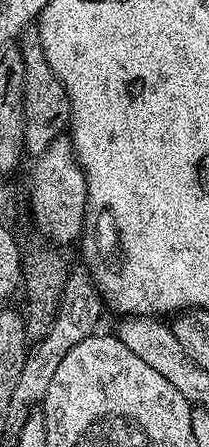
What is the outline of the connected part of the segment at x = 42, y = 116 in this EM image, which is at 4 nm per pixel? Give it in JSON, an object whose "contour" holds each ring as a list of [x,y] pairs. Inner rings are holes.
{"contour":[[[35,24],[24,26],[21,29],[19,45],[23,58],[23,116],[25,117],[23,150],[26,155],[36,156],[43,153],[51,144],[51,140],[60,137],[66,129],[69,120],[69,97],[59,80],[59,76],[55,76],[51,64],[47,64],[47,56],[43,56],[43,44],[39,40],[39,28]]]}

